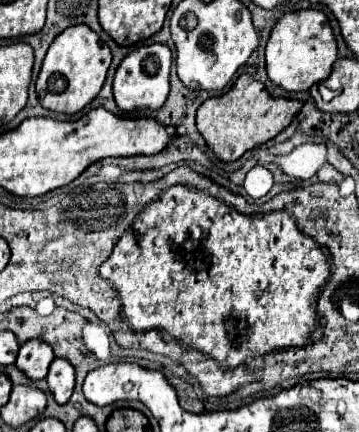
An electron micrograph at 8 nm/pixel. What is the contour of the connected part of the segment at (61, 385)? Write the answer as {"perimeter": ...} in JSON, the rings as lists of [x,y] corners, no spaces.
{"perimeter":[[[55,358],[51,362],[47,382],[49,382],[49,388],[55,396],[55,400],[59,404],[65,404],[71,398],[73,388],[75,388],[75,368],[73,368],[73,364],[69,364],[69,360],[65,360],[65,358]]]}

